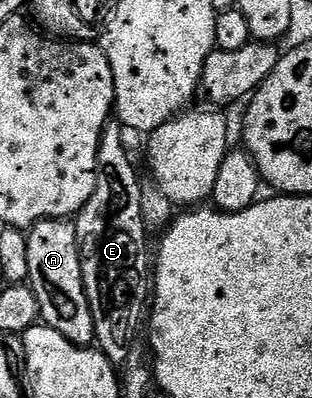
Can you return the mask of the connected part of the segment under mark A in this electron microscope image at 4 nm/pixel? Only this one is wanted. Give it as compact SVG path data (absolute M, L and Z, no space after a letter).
M45 218L30 226L27 231L27 268L29 269L28 286L39 300L40 321L55 328L71 344L92 347L95 342L95 320L91 320L91 304L87 304L87 292L83 288L81 271L81 249L77 243L77 227L72 221L63 218Z

